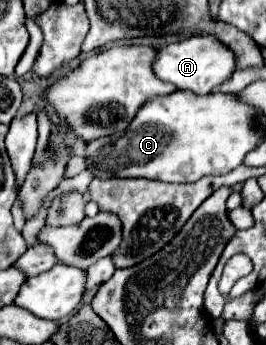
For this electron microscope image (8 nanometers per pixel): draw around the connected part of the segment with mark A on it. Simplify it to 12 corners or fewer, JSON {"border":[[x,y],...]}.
{"border":[[213,35],[157,51],[153,73],[207,95],[235,71]]}

